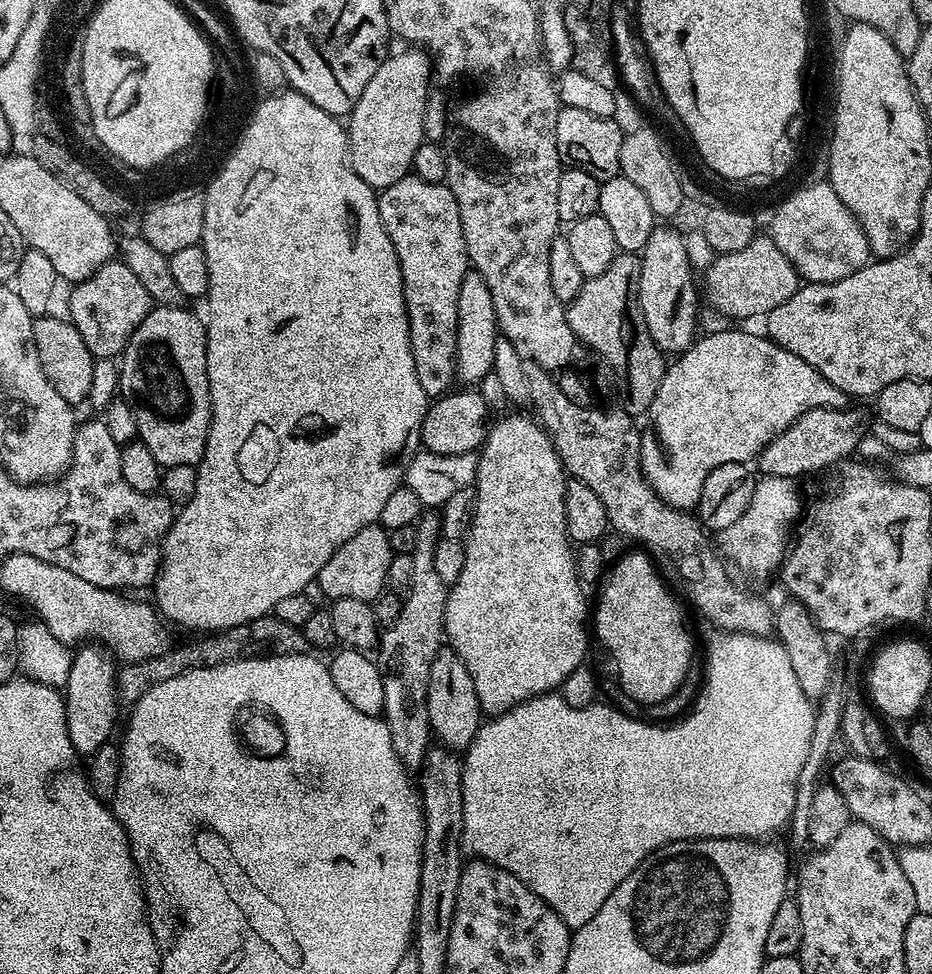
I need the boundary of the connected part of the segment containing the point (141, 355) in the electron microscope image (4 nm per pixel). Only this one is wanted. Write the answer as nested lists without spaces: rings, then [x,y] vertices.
[[[153,307],[130,334],[128,345],[119,357],[119,395],[134,406],[137,418],[137,437],[154,456],[160,466],[197,465],[206,450],[208,431],[212,425],[212,399],[206,374],[206,324],[187,307]]]

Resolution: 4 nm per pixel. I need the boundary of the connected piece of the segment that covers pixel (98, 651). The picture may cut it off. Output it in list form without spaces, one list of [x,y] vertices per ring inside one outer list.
[[[92,642],[75,649],[66,685],[64,713],[70,742],[81,757],[91,757],[92,753],[98,750],[98,746],[113,739],[112,731],[116,728],[116,708],[118,709],[117,671],[117,661],[107,647]]]

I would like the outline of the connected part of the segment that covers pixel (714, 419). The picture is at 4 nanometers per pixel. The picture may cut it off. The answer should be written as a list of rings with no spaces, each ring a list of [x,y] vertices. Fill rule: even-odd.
[[[726,326],[721,332],[710,332],[693,340],[687,350],[679,353],[673,359],[676,360],[673,364],[671,361],[665,367],[662,386],[658,386],[658,394],[654,394],[654,402],[648,407],[647,415],[652,416],[652,425],[649,426],[648,432],[646,428],[640,438],[640,465],[649,486],[655,490],[656,496],[662,498],[662,502],[666,502],[672,508],[681,510],[695,509],[700,503],[702,486],[706,482],[706,478],[710,478],[710,470],[714,470],[718,466],[726,466],[726,462],[748,464],[755,461],[759,457],[760,449],[765,448],[778,434],[785,432],[799,416],[806,414],[808,408],[843,409],[847,405],[844,403],[849,403],[850,397],[842,390],[838,390],[838,386],[826,382],[826,378],[822,378],[822,374],[818,370],[814,370],[814,366],[810,366],[810,362],[802,362],[802,358],[798,358],[798,354],[794,354],[789,348],[778,346],[768,339],[767,335],[760,333],[759,336],[756,332],[743,332],[740,328],[743,327]]]

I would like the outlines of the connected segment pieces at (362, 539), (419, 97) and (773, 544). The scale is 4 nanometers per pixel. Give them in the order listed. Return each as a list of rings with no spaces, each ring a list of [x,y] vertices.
[[[379,523],[358,530],[358,534],[354,534],[354,538],[350,538],[350,542],[338,546],[338,550],[330,558],[330,562],[326,562],[326,566],[322,566],[318,577],[321,594],[329,596],[329,601],[332,602],[346,598],[375,601],[376,597],[385,591],[393,555],[388,532],[381,528]]]
[[[408,46],[403,50],[385,55],[346,120],[352,169],[362,182],[377,190],[394,186],[398,178],[412,172],[414,154],[426,140],[423,120],[430,101],[428,83],[434,80],[434,68],[421,49]]]
[[[761,475],[757,479],[750,506],[746,506],[746,514],[742,514],[738,522],[726,526],[718,533],[719,551],[733,569],[741,568],[746,575],[753,576],[756,580],[766,579],[771,572],[772,575],[779,573],[790,547],[794,525],[802,512],[800,492],[796,485],[795,479],[778,476]]]

